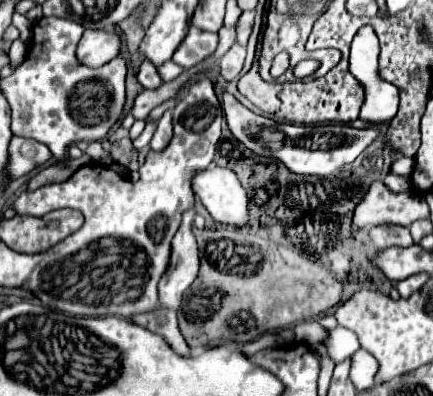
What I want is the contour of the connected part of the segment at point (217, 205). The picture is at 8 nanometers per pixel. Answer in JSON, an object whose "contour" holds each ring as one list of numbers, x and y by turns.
{"contour":[[207,167,193,175,191,189,219,223,243,227,249,221,247,193,237,175,225,167]]}

